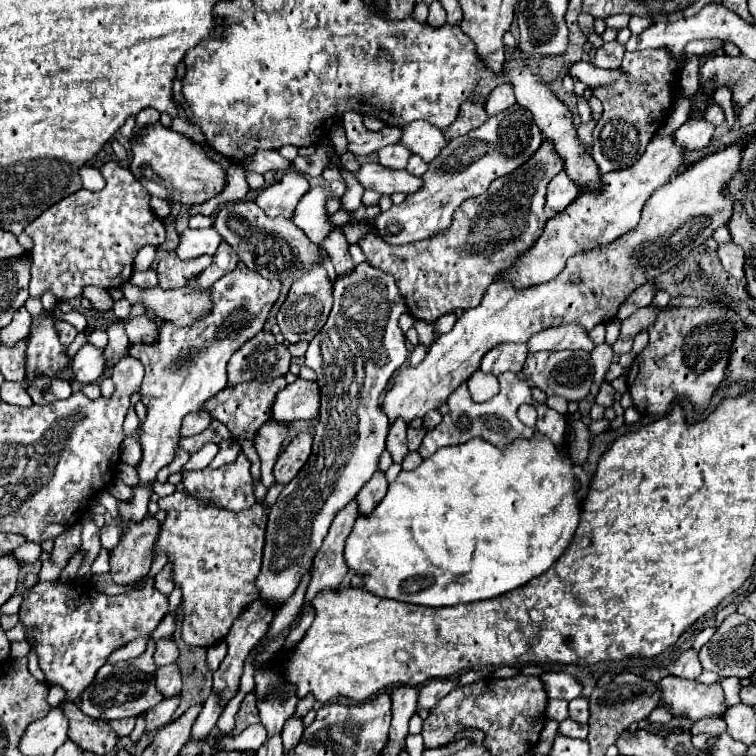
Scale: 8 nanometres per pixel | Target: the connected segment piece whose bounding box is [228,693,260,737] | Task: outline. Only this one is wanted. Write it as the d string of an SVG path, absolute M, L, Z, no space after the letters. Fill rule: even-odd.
M248 693L240 703L240 709L238 709L238 715L236 715L236 725L228 735L234 737L234 735L242 733L248 725L258 723L258 721L260 721L260 715L258 715L258 707L256 707L256 695Z

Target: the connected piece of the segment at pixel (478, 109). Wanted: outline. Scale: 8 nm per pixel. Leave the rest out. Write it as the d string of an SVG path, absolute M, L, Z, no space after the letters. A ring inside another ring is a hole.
M466 101L462 107L460 107L460 115L458 119L448 127L444 129L444 135L448 139L454 139L454 137L460 137L476 127L480 127L484 121L488 119L488 113L484 109L484 105L476 105L472 101Z

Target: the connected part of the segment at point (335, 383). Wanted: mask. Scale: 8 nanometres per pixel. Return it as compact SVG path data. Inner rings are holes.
M360 263L348 277L338 277L334 285L334 307L330 311L330 317L320 335L310 341L310 347L306 351L306 365L316 371L318 385L322 391L322 405L314 431L312 457L308 459L304 469L300 469L300 473L282 489L280 497L270 509L264 563L256 579L260 599L268 601L268 605L280 607L296 591L302 575L312 567L312 559L320 549L332 519L342 507L346 507L356 497L356 493L372 479L376 471L378 457L386 449L388 433L388 419L380 409L380 397L388 387L388 381L394 371L402 367L408 357L406 339L402 329L398 327L398 317L402 313L406 313L406 305L392 277L368 263Z

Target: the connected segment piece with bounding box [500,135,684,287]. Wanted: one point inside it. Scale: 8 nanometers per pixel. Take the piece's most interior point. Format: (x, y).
(596, 218)

